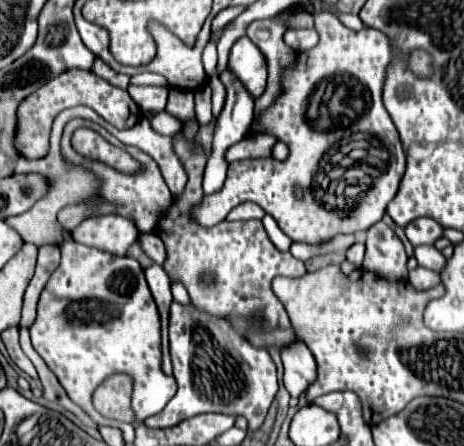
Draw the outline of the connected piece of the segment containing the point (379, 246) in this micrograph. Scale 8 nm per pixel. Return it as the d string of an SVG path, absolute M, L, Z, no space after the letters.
M376 222L366 232L366 256L362 268L368 272L374 272L386 280L406 280L406 252L400 238L394 234L394 230L384 224Z

